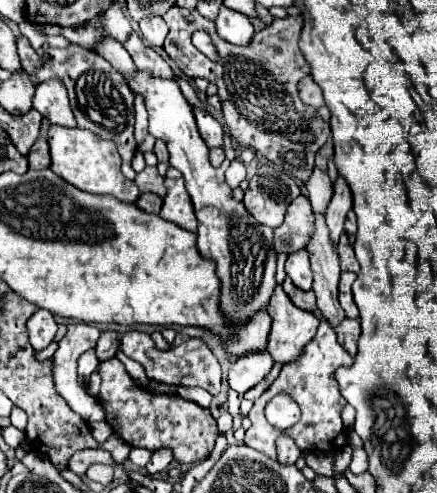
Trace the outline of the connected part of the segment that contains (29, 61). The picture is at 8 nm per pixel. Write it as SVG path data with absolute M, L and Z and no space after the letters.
M18 38L18 54L22 60L22 68L26 70L28 76L34 76L42 68L42 56L30 46L28 38Z

